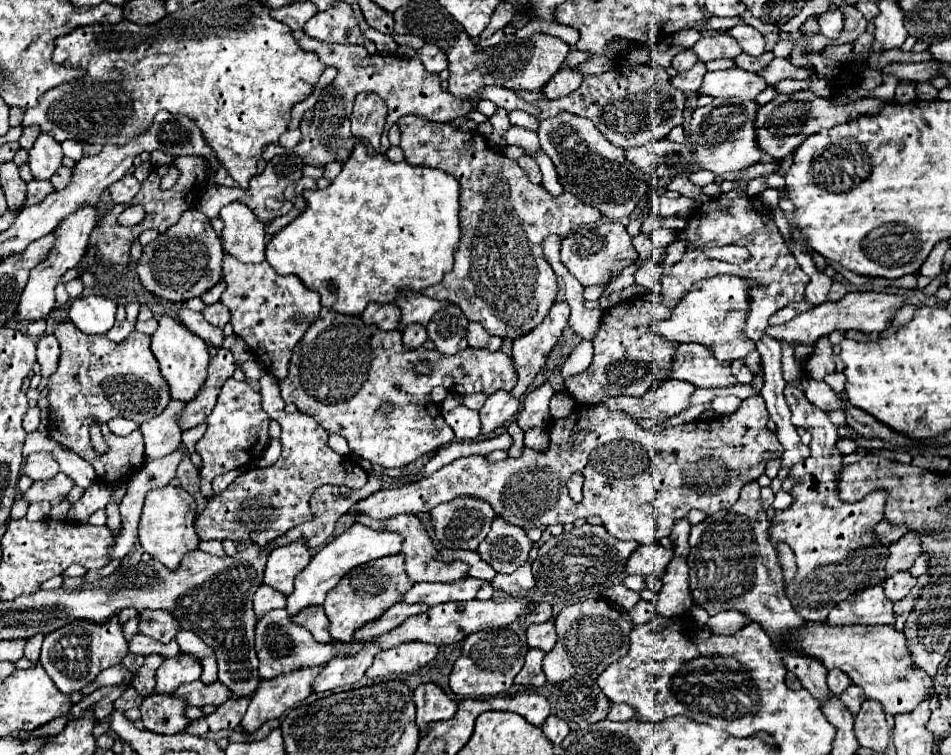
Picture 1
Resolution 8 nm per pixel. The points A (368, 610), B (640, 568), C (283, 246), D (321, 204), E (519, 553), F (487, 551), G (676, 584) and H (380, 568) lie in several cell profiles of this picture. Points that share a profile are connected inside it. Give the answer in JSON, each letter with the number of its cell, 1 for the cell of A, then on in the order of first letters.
{"A":1,"B":2,"C":3,"D":3,"E":4,"F":4,"G":5,"H":1}

